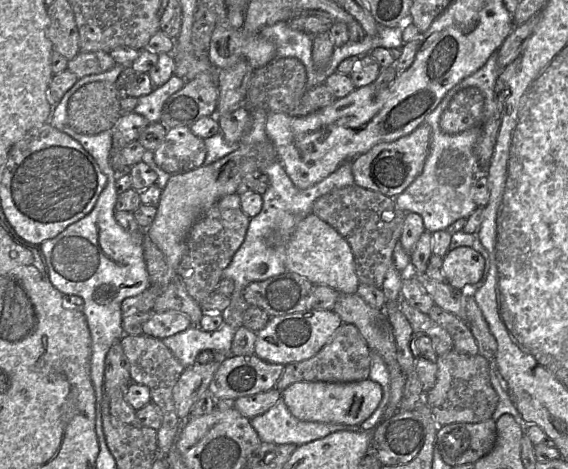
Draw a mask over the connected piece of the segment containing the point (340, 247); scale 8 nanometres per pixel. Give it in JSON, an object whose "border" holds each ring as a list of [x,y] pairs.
{"border":[[[311,213],[297,226],[286,249],[287,272],[296,273],[314,285],[325,285],[341,294],[357,293],[360,284],[355,271],[354,257],[347,240],[331,225]]]}

